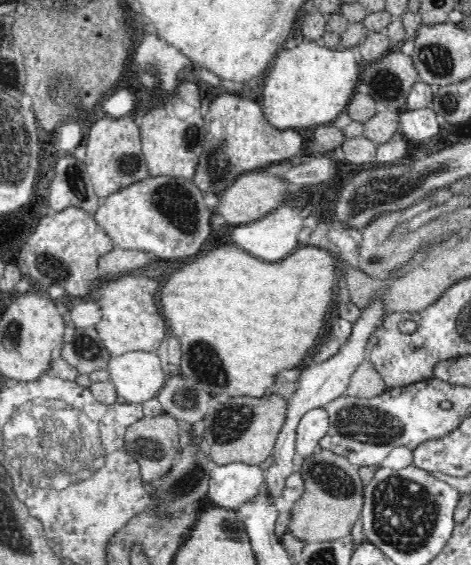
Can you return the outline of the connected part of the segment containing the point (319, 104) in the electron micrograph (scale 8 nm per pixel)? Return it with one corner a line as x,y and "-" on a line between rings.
303,41
295,49
278,49
273,67
263,87
263,113
277,129
316,129
332,124
349,105
357,83
360,64
356,50
327,49
313,41

